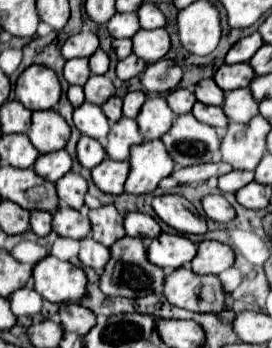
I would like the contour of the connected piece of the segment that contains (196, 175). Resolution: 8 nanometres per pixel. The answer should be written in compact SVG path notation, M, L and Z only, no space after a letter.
M218 162L218 164L198 164L198 166L188 166L188 168L176 168L172 178L178 184L196 184L196 182L206 182L212 176L222 176L228 174L232 170L232 166L228 166L226 162Z

